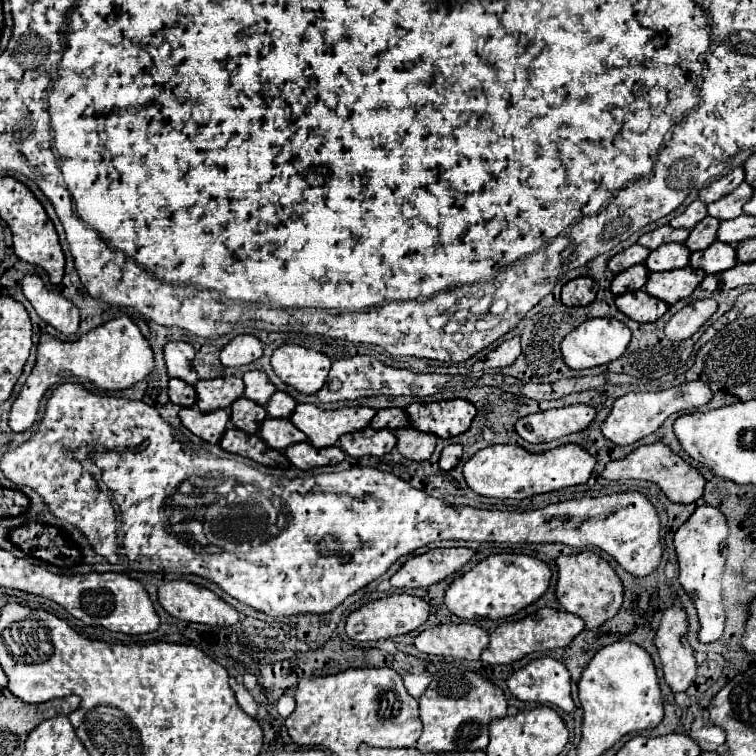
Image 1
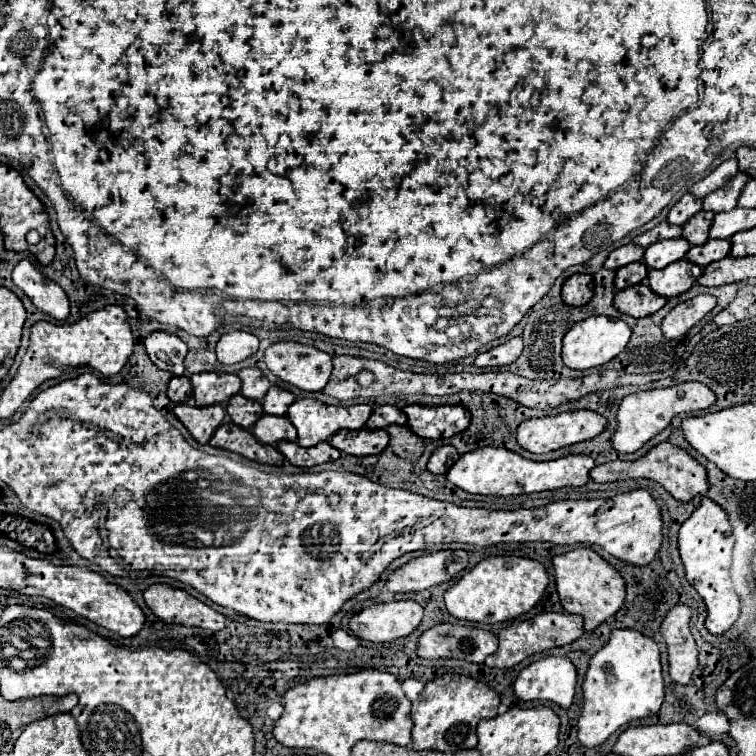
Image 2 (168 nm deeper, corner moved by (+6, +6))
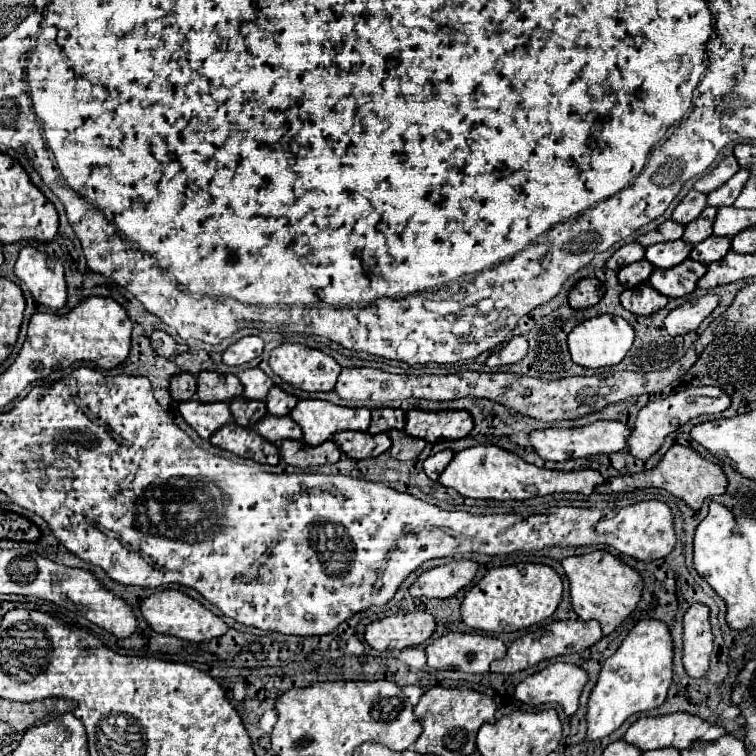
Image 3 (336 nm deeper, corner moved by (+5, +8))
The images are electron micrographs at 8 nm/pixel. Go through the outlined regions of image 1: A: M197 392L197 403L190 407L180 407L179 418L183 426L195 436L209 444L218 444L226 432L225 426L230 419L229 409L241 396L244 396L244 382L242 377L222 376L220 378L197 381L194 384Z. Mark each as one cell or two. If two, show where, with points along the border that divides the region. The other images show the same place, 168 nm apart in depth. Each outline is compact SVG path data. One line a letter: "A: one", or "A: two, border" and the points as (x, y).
A: two, border (195, 406), (202, 411), (213, 411), (220, 408), (228, 410)

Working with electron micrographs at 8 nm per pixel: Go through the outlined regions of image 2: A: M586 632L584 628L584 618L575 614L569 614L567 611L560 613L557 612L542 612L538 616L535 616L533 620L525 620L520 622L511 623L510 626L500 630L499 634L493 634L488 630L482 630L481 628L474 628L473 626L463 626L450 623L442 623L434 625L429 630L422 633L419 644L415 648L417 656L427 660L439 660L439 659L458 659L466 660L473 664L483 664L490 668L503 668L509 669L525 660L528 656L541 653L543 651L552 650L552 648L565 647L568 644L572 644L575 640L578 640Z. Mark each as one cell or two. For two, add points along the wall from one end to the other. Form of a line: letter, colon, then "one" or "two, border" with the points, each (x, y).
A: two, border (497, 635), (497, 649), (484, 662)

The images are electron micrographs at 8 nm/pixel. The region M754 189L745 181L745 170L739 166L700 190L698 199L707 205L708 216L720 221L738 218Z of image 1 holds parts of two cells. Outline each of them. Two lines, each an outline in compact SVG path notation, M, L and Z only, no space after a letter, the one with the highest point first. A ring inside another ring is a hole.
M739 166L734 170L730 170L728 173L721 176L718 180L709 184L706 188L700 190L698 199L704 204L708 205L711 202L715 202L727 194L735 190L737 186L740 186L741 182L745 181L745 170Z
M747 181L741 182L735 190L723 198L707 205L708 216L720 221L738 218L743 214L743 206L751 199L754 189Z

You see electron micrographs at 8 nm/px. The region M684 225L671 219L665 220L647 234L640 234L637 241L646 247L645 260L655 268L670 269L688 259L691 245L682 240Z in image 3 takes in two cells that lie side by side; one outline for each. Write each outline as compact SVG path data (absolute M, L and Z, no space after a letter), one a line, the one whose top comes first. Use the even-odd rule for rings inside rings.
M671 219L665 220L656 228L647 234L640 234L637 241L642 246L648 247L652 244L659 244L661 242L671 242L682 239L684 235L684 225L678 224Z
M682 239L652 244L646 247L645 260L651 262L655 268L670 269L688 259L691 247Z

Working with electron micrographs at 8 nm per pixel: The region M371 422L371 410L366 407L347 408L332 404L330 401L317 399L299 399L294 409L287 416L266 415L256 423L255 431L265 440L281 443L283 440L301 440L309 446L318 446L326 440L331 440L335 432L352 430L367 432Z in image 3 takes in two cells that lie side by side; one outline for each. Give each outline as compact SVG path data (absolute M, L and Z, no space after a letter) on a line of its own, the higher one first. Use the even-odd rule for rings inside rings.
M299 399L289 416L299 424L303 442L309 446L318 446L326 440L331 440L335 432L343 430L367 432L371 422L371 410L366 407L347 408L332 404L330 401L317 399Z
M268 414L256 423L255 431L268 442L277 444L287 439L303 439L299 424L294 422L289 415L272 416L272 414Z

